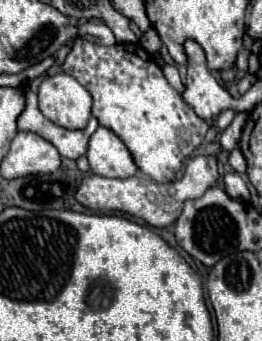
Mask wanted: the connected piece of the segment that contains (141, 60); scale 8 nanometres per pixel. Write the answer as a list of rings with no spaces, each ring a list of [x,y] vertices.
[[[76,38],[74,46],[64,62],[64,72],[74,76],[94,98],[92,114],[102,126],[110,128],[130,150],[134,164],[140,172],[150,176],[154,182],[170,182],[182,168],[184,158],[188,158],[194,148],[202,142],[208,132],[208,124],[182,100],[182,96],[168,84],[158,66],[156,58],[148,54],[140,44],[114,44],[100,46],[84,38]]]

